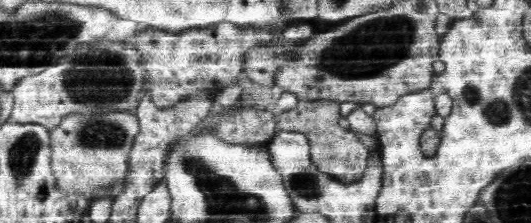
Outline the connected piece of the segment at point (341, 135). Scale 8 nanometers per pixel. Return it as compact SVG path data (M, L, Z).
M300 101L293 110L281 114L276 127L279 131L297 132L305 136L313 164L336 180L349 183L365 173L369 151L353 133L339 125L339 118L341 113L337 102Z

